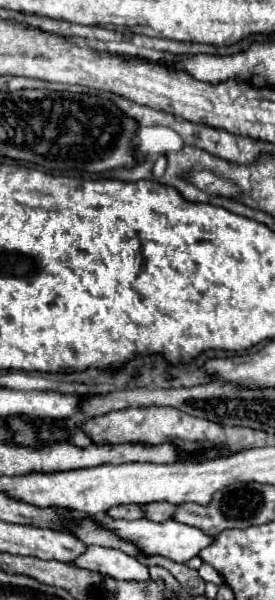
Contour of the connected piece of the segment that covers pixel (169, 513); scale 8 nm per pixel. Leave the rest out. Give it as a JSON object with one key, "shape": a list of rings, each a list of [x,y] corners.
{"shape":[[[151,502],[151,504],[143,504],[141,510],[145,512],[145,518],[151,520],[151,522],[167,522],[173,518],[175,514],[175,508],[173,504],[169,502]]]}

